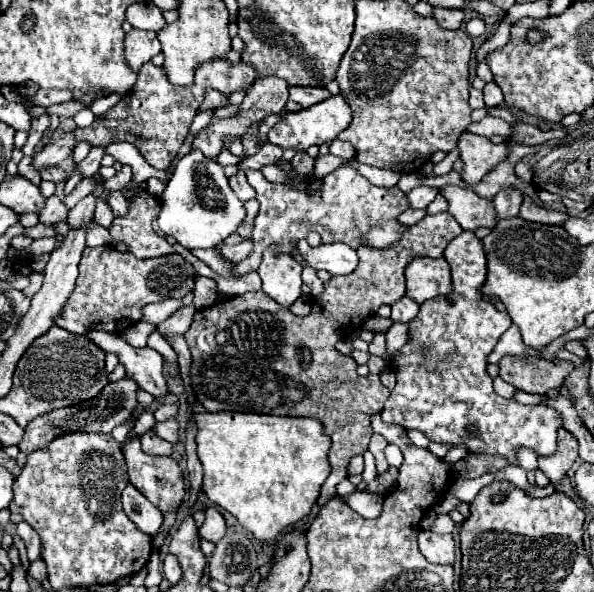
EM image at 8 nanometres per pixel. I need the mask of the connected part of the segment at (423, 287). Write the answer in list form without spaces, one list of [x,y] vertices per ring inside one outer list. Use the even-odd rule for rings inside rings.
[[[415,258],[405,270],[407,298],[423,304],[435,296],[451,292],[451,274],[443,258]]]

